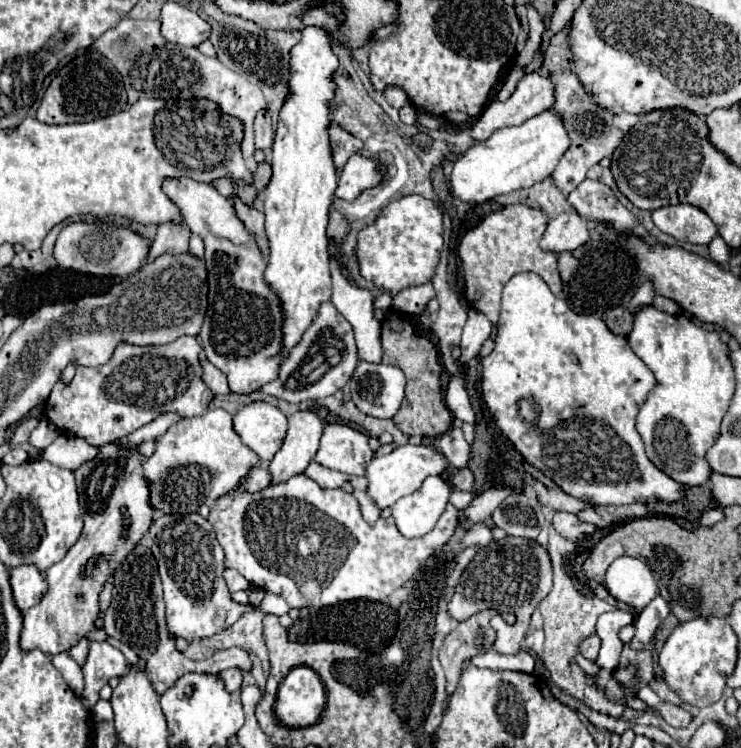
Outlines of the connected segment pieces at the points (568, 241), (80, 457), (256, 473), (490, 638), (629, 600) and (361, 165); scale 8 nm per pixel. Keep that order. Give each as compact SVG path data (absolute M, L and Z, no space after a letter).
M559 214L547 224L547 230L543 232L539 246L545 252L573 252L581 244L589 240L591 232L587 222L577 214Z
M59 436L55 448L45 448L43 458L59 468L77 470L81 464L93 460L99 454L99 448L81 440L79 436Z
M257 466L247 478L245 492L259 492L259 490L263 490L267 486L269 486L269 470L265 466Z
M483 610L449 632L439 648L439 662L447 674L447 692L453 692L463 662L475 654L487 652L495 642L495 630L489 626L491 616L497 612Z
M619 556L611 562L605 574L609 594L631 608L645 608L659 592L649 566L633 556Z
M357 152L341 170L335 196L355 200L363 190L379 186L385 178L385 172L385 166L377 158L365 158L361 152Z

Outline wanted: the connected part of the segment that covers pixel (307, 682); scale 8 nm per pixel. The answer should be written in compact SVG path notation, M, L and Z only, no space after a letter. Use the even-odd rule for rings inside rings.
M297 666L279 684L275 716L287 728L305 728L319 720L325 700L325 686L317 672Z

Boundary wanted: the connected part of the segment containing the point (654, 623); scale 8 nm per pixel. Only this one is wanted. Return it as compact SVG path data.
M657 596L645 610L641 610L641 614L637 616L637 620L633 622L635 636L629 642L629 646L633 650L637 650L637 652L645 650L647 644L651 642L657 626L667 618L667 614L669 614L669 604L661 596Z

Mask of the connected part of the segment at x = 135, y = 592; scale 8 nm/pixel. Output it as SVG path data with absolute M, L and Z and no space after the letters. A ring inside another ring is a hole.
M137 544L131 550L131 554L123 560L123 564L115 570L113 602L105 612L105 632L111 638L117 638L123 644L129 644L131 648L135 648L139 656L147 658L147 676L157 694L163 694L165 690L173 688L175 682L189 672L217 674L227 668L241 668L241 670L245 668L247 672L251 672L253 668L249 654L243 652L241 648L229 648L229 650L217 652L213 656L213 666L201 666L199 662L193 662L175 650L175 640L169 636L165 628L165 602L163 602L161 578L157 574L157 562L151 550L145 548L143 544Z

